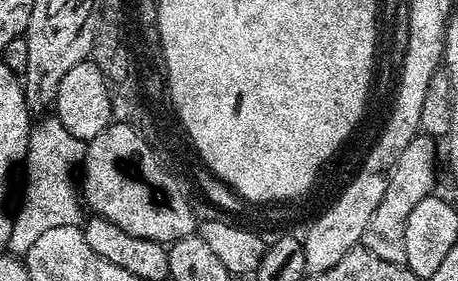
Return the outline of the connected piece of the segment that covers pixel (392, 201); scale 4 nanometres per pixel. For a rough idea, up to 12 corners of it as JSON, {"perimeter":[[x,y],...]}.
{"perimeter":[[417,136],[389,171],[361,245],[405,263],[409,212],[435,187],[436,139]]}

